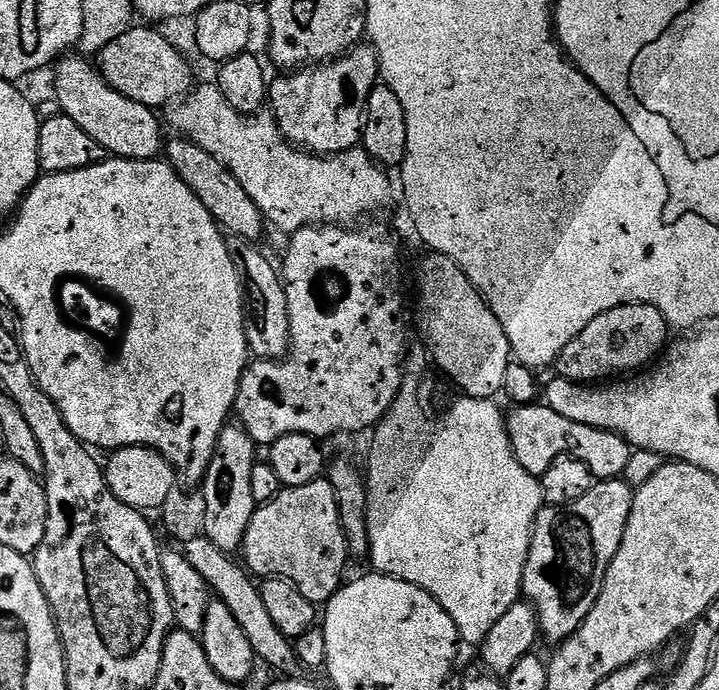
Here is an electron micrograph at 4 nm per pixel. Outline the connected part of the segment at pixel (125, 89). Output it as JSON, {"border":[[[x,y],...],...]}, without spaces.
{"border":[[[133,26],[114,39],[98,55],[98,71],[111,88],[126,98],[153,110],[163,104],[172,106],[184,98],[194,87],[194,68],[189,57],[171,45],[160,30],[152,26]]]}

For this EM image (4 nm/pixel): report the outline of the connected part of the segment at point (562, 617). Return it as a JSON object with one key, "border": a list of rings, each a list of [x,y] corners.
{"border":[[[623,478],[601,480],[593,483],[590,494],[578,498],[578,502],[561,508],[551,506],[541,508],[532,527],[532,541],[530,554],[526,558],[522,596],[534,607],[539,620],[539,631],[544,640],[546,638],[559,642],[570,638],[574,630],[582,626],[586,614],[590,614],[594,602],[598,602],[606,570],[614,554],[618,554],[618,546],[622,546],[622,534],[626,534],[626,522],[630,518],[633,495],[633,488]]]}

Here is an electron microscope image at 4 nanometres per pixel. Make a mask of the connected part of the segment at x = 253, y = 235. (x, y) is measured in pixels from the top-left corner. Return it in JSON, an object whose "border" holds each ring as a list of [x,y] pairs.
{"border":[[[185,138],[175,139],[169,144],[167,141],[166,160],[180,175],[182,182],[186,182],[186,186],[190,186],[190,190],[194,190],[194,194],[200,199],[202,206],[206,206],[206,210],[210,210],[210,214],[225,233],[242,236],[245,240],[253,242],[259,241],[259,236],[263,234],[264,228],[266,229],[266,221],[258,210],[258,206],[254,206],[250,194],[246,194],[246,190],[242,190],[238,178],[234,178],[234,174],[230,174],[230,170],[226,170],[226,166],[222,166],[222,162],[218,162],[218,158],[206,154],[206,150],[202,150],[202,146]]]}

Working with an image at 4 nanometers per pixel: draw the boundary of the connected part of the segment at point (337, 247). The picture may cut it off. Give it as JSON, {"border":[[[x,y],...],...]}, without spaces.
{"border":[[[372,224],[369,228],[357,227],[353,230],[348,226],[313,226],[291,233],[288,253],[282,264],[282,279],[286,298],[288,299],[288,317],[290,318],[290,347],[288,355],[282,360],[253,359],[244,370],[244,377],[240,380],[240,389],[236,395],[234,416],[239,427],[246,430],[246,434],[257,446],[270,446],[278,438],[286,434],[306,434],[317,438],[336,436],[339,432],[364,432],[375,429],[380,420],[388,413],[394,398],[398,398],[400,388],[404,384],[406,375],[406,357],[410,347],[410,340],[404,337],[404,292],[400,289],[400,248],[392,237],[392,232],[384,224]]]}

